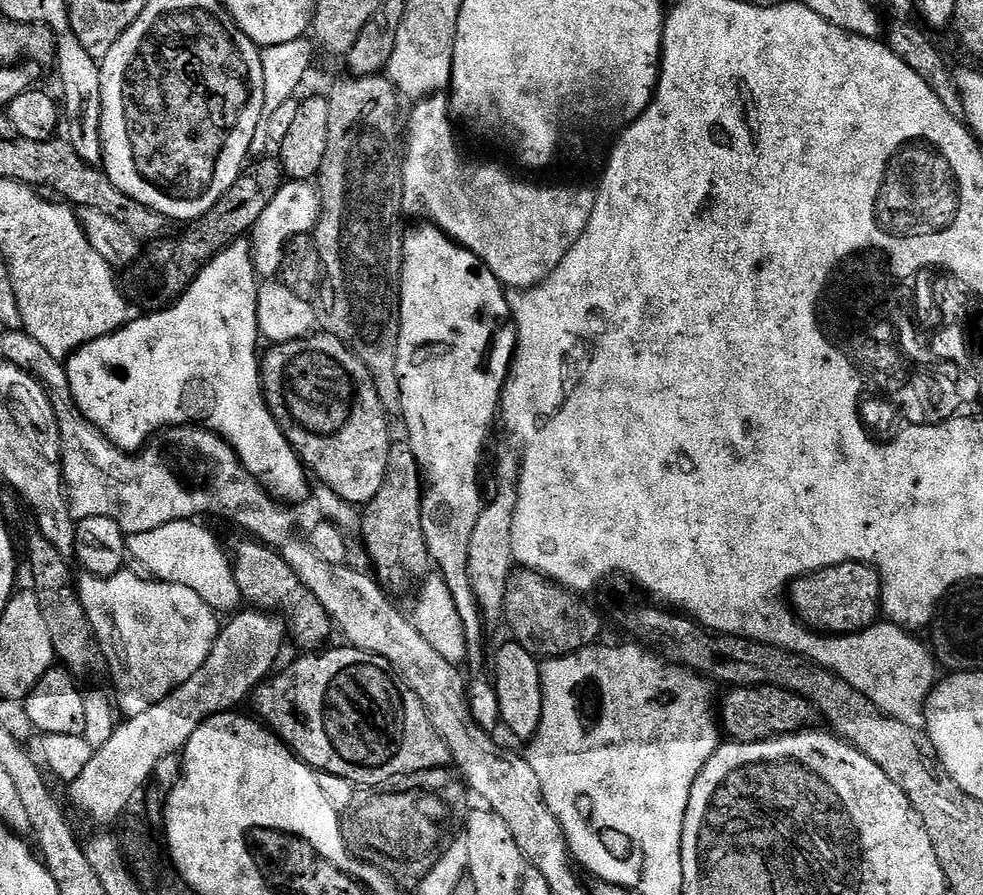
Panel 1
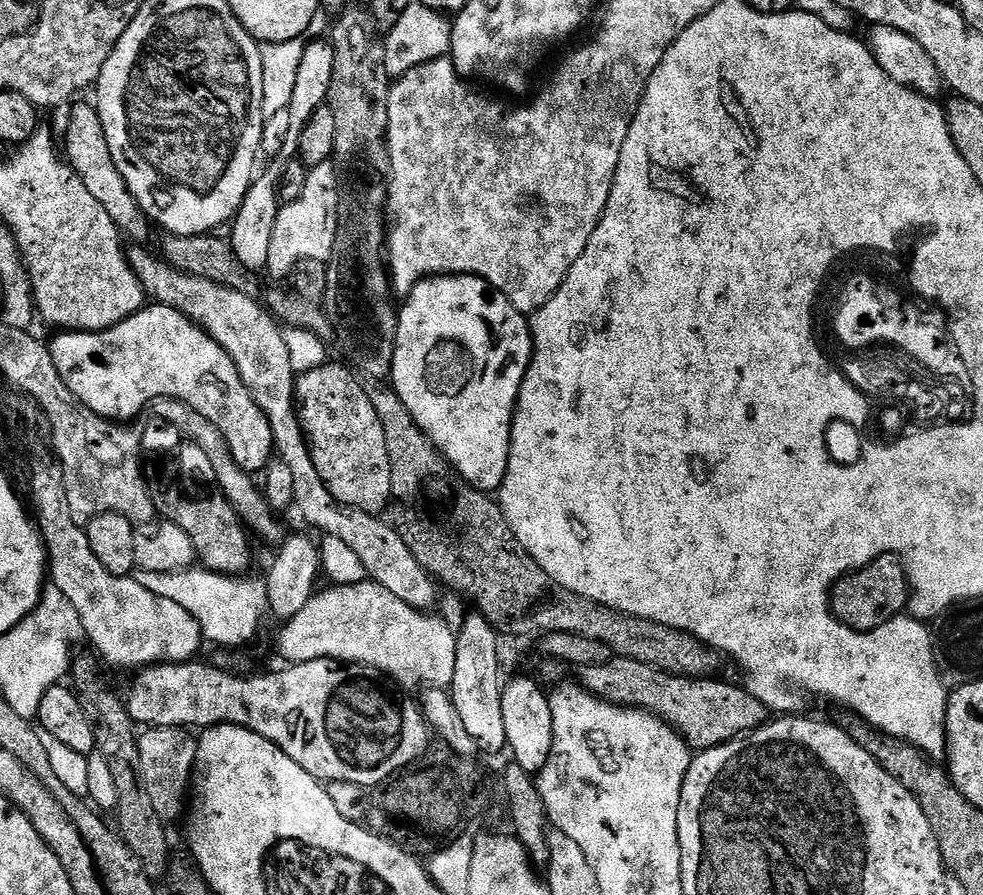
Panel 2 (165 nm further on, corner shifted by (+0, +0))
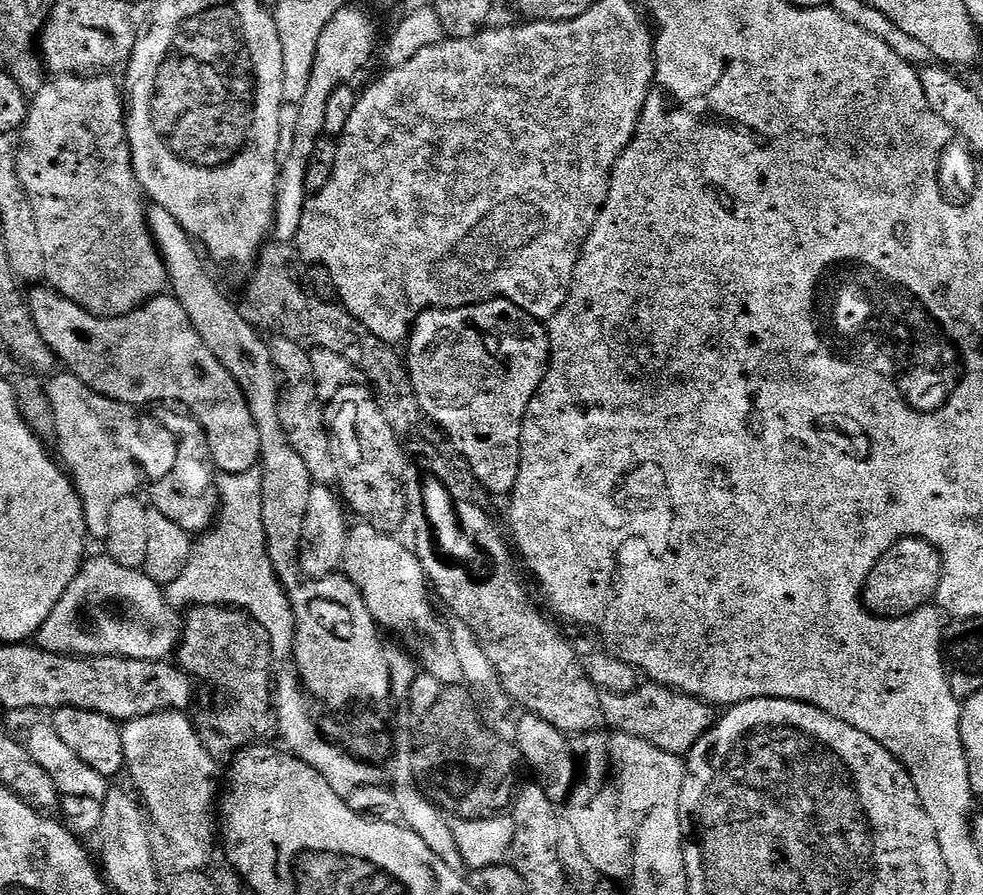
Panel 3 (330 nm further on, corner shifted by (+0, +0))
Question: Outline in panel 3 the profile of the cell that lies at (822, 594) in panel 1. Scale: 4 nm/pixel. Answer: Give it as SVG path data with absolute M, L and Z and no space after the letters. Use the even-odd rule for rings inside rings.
M906 536L882 554L866 578L862 593L864 606L873 616L883 616L886 620L908 616L936 600L940 575L943 573L944 562L940 559L940 551L933 544L915 536Z

